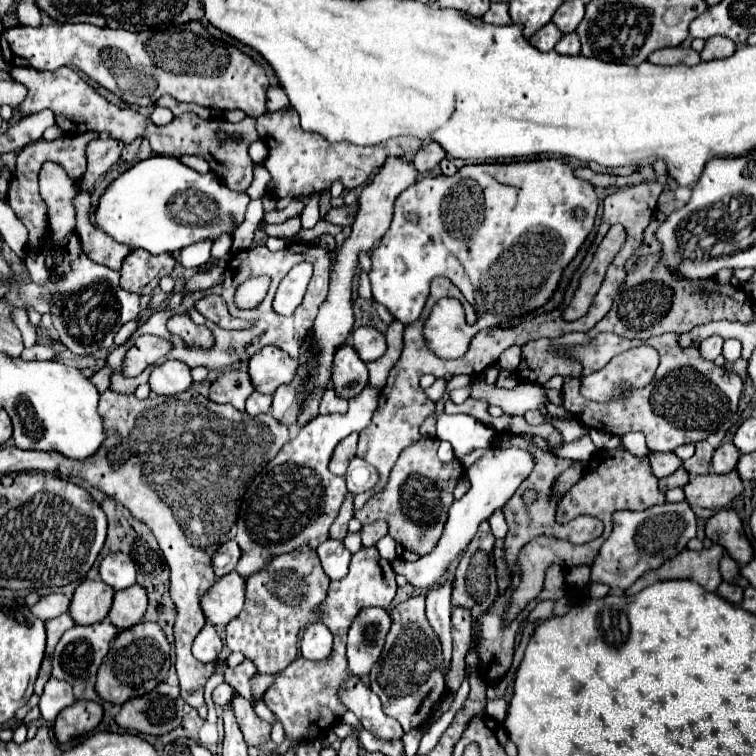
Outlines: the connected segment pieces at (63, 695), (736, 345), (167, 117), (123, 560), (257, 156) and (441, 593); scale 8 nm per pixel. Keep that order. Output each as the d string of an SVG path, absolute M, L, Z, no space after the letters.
M50 678L50 682L44 686L44 692L40 696L40 712L42 712L42 718L46 722L54 722L58 712L70 704L74 704L76 698L72 694L72 686L64 680L56 680L56 678Z
M726 340L724 348L722 348L722 356L726 358L726 362L736 362L740 358L740 342L738 340Z
M156 106L154 112L152 112L152 116L150 116L150 122L154 122L156 126L162 126L162 124L168 124L172 118L174 118L174 114L168 108Z
M114 552L100 562L100 576L114 590L124 590L136 582L136 568L128 554Z
M262 140L252 142L252 146L250 146L250 156L252 156L254 164L262 164L262 162L264 162L264 158L266 158L266 154L268 154L268 148L264 146L264 142L262 142Z
M452 580L434 586L426 594L426 616L432 624L434 632L440 636L442 648L444 648L444 660L446 666L450 664L450 652L452 652L452 640L450 640L450 614L452 614Z

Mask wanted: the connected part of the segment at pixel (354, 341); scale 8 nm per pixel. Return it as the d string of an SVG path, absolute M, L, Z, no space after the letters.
M360 326L352 332L350 338L352 348L358 352L358 356L364 362L372 362L376 358L380 358L386 350L386 340L384 334L378 332L374 326Z

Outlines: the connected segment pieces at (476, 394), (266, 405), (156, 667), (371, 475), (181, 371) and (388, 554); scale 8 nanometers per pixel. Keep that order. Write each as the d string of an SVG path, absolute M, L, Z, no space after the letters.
M472 376L470 386L472 386L470 392L472 398L486 400L488 404L496 404L508 416L524 416L526 410L538 410L548 402L544 388L536 384L526 384L526 386L522 384L516 386L514 390L506 390L506 388L498 388L496 384L488 384L478 376Z
M254 392L254 394L248 398L248 402L246 402L246 412L248 412L250 416L262 414L262 412L268 412L268 410L270 410L270 404L272 404L272 396Z
M140 622L132 628L122 630L112 640L110 652L98 668L96 694L106 702L122 706L122 702L130 700L132 696L152 692L156 684L166 680L168 670L170 670L170 644L162 628L154 622Z
M354 458L348 466L348 472L346 472L346 486L348 490L352 490L354 494L362 494L362 492L368 492L370 488L374 488L378 484L378 470L374 466L370 466L366 460L362 458Z
M166 360L164 364L160 364L152 370L148 384L154 394L174 396L174 394L190 388L190 384L192 384L190 368L184 362Z
M388 534L376 544L376 548L378 548L378 552L380 552L380 558L384 558L384 560L392 562L392 560L396 558L396 552L394 552L394 540L392 540Z

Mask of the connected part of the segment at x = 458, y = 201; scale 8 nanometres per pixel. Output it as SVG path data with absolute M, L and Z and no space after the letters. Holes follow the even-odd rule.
M554 158L516 164L470 164L460 168L454 176L442 174L424 178L396 198L392 226L370 254L374 300L388 308L388 312L402 324L412 324L420 318L426 306L430 282L434 276L444 276L452 280L474 306L478 316L476 326L480 326L480 330L508 326L522 314L542 308L552 298L562 272L592 232L596 210L598 198L594 186L576 178L570 166ZM576 206L586 208L584 222L572 216Z

